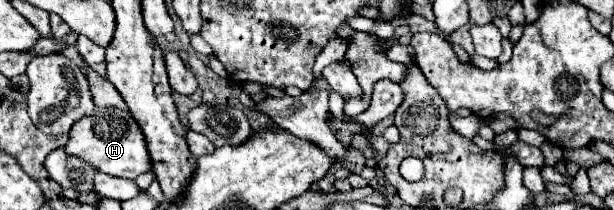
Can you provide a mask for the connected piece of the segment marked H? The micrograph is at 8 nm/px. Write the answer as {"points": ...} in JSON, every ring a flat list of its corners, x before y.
{"points":[[97,108,91,116,85,116,77,124,73,124,73,128,69,130,69,142,65,150,71,156,81,156,99,172,111,176,135,180,139,174,149,172,153,168,145,134,137,120,133,120,129,110,121,112,119,108]]}

